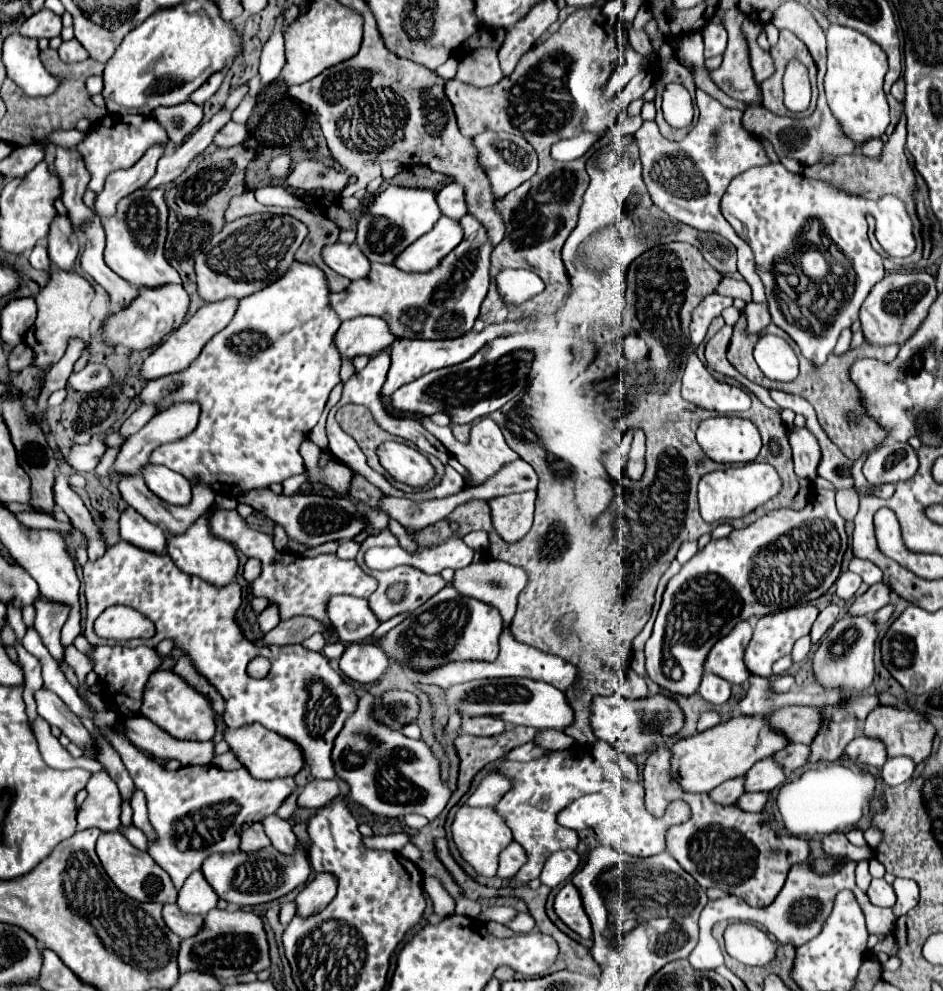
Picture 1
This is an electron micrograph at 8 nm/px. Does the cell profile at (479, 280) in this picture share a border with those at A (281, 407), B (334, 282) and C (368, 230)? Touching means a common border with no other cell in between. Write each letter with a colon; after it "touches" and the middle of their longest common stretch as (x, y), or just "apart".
A: touches (333, 309)
B: touches (342, 290)
C: touches (381, 263)

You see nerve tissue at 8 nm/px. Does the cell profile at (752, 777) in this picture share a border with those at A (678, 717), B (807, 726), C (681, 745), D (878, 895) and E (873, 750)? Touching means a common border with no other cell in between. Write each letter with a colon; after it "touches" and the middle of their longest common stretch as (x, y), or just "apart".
A: apart
B: apart
C: touches (754, 764)
D: apart
E: apart

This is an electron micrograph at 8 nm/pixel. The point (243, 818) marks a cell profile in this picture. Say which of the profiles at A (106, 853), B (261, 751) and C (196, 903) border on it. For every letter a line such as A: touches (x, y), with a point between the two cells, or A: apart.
A: touches (163, 870)
B: touches (264, 779)
C: touches (187, 877)

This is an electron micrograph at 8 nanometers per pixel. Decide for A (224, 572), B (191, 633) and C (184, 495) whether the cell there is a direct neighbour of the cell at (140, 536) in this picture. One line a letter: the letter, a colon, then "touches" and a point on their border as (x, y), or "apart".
A: touches (166, 544)
B: touches (142, 549)
C: apart

